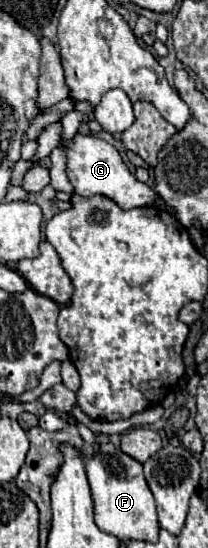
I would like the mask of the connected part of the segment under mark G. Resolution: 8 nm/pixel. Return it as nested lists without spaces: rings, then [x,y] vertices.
[[[75,134],[73,140],[65,146],[63,138],[59,142],[61,148],[65,148],[67,156],[67,178],[75,190],[75,194],[83,198],[91,198],[95,194],[111,198],[121,210],[137,208],[137,206],[149,206],[157,198],[157,192],[151,190],[147,184],[135,180],[135,176],[129,172],[125,162],[121,160],[121,154],[105,140],[93,136],[93,134]]]

